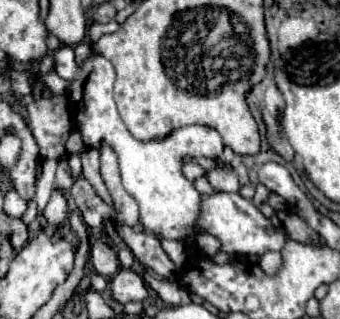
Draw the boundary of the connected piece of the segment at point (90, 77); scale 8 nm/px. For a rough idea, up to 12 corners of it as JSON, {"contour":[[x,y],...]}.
{"contour":[[54,52],[84,146],[112,146],[122,184],[158,238],[196,232],[186,156],[220,158],[208,126],[140,142],[112,98],[110,60]]}

